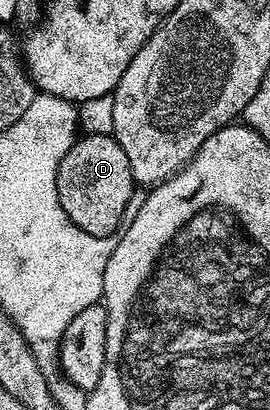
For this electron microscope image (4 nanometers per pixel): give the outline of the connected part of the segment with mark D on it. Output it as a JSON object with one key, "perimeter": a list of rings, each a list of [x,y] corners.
{"perimeter":[[[84,133],[76,137],[69,152],[65,152],[59,162],[57,196],[61,200],[61,208],[65,208],[69,220],[73,220],[81,232],[89,232],[89,236],[106,238],[114,235],[121,212],[136,187],[129,160],[121,144],[117,144],[110,134]]]}

